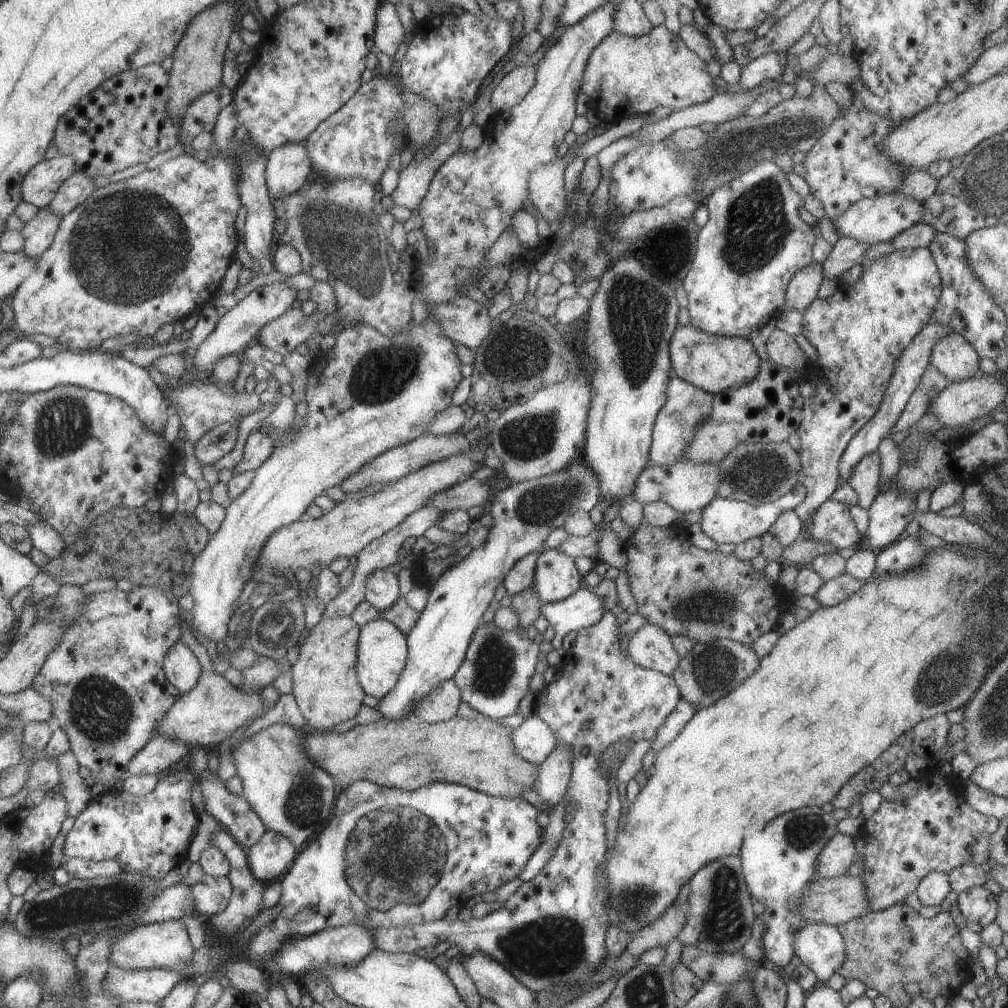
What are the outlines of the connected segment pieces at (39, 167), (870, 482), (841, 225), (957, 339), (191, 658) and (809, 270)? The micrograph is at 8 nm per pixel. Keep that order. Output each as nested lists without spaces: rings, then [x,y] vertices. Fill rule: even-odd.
[[[57,155],[31,167],[21,180],[21,201],[41,208],[49,204],[64,180],[75,172],[75,162],[69,155]]]
[[[877,451],[866,454],[851,468],[851,474],[847,478],[849,486],[857,494],[857,505],[863,510],[869,510],[872,500],[877,492],[880,476],[880,456]]]
[[[901,192],[889,193],[883,196],[862,198],[855,204],[851,204],[845,212],[839,213],[837,220],[832,220],[835,232],[841,236],[849,236],[857,242],[872,245],[890,241],[903,230],[907,230],[913,224],[921,223],[923,216],[923,202],[905,196]]]
[[[951,333],[935,342],[928,364],[950,383],[978,377],[982,373],[978,368],[979,360],[977,352],[963,336]]]
[[[177,641],[165,653],[162,670],[165,680],[181,695],[189,692],[197,684],[200,664],[187,645]]]
[[[811,262],[798,270],[787,284],[783,309],[795,308],[795,310],[801,311],[803,308],[807,308],[811,300],[817,297],[817,290],[822,280],[823,268],[817,262]]]

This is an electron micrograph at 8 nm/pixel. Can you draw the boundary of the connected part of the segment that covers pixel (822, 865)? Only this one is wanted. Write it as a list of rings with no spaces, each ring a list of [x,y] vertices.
[[[836,832],[817,855],[815,872],[823,878],[845,875],[855,859],[853,837]]]

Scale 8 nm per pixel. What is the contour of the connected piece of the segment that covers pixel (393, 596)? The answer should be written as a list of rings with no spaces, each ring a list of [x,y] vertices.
[[[391,567],[377,570],[367,576],[364,588],[364,600],[375,610],[385,610],[400,596],[398,578]]]

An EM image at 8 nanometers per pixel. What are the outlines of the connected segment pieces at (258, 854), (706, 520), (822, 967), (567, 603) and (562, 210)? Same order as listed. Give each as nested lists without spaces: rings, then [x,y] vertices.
[[[266,830],[246,851],[249,870],[255,880],[271,884],[293,864],[297,848],[285,836]]]
[[[799,482],[795,483],[793,490],[779,496],[779,500],[761,504],[761,506],[751,506],[745,501],[734,501],[722,498],[713,498],[701,509],[701,522],[699,528],[701,531],[715,542],[715,544],[741,544],[748,538],[760,537],[765,534],[777,520],[777,517],[787,510],[794,508],[805,498],[806,488]]]
[[[807,921],[793,934],[793,954],[825,983],[845,960],[845,944],[836,926]]]
[[[584,585],[563,600],[542,603],[539,614],[554,631],[553,638],[544,648],[558,649],[580,628],[590,627],[603,616],[603,600],[589,592]]]
[[[564,154],[529,172],[527,198],[543,218],[543,225],[553,224],[566,216],[568,207],[565,201],[563,170],[572,161],[571,154]]]

